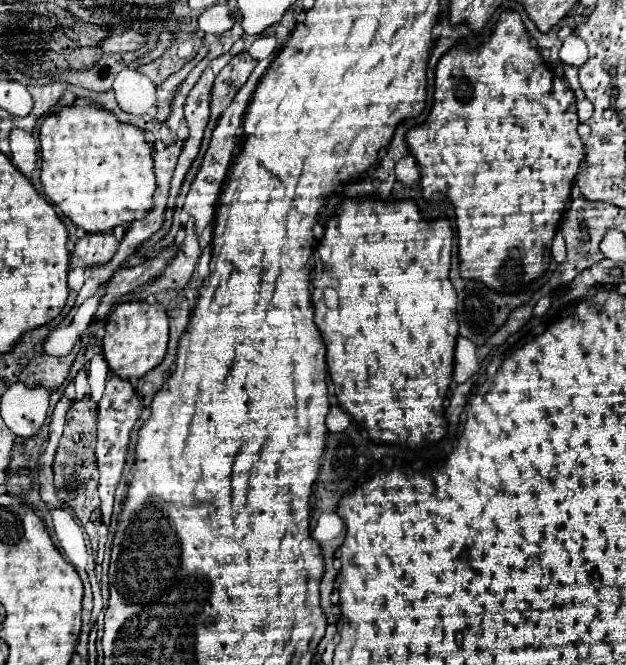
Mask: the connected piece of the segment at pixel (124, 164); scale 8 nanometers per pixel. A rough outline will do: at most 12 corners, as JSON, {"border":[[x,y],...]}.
{"border":[[92,105],[40,129],[42,187],[86,233],[154,207],[144,133]]}

